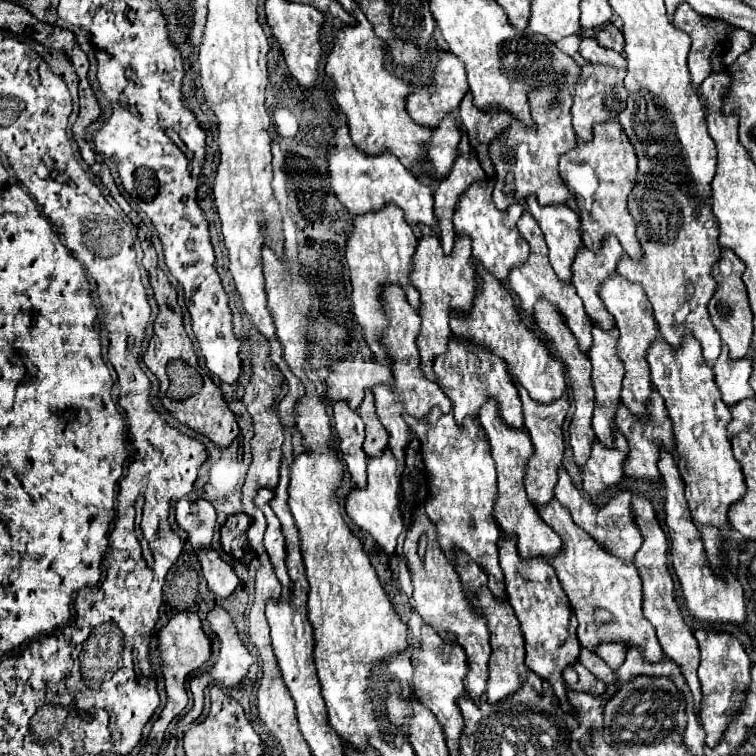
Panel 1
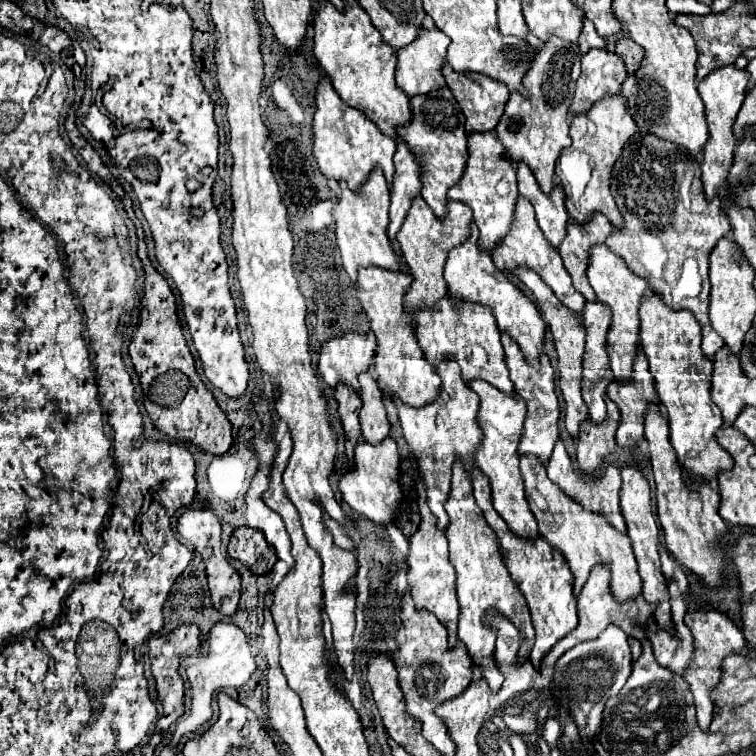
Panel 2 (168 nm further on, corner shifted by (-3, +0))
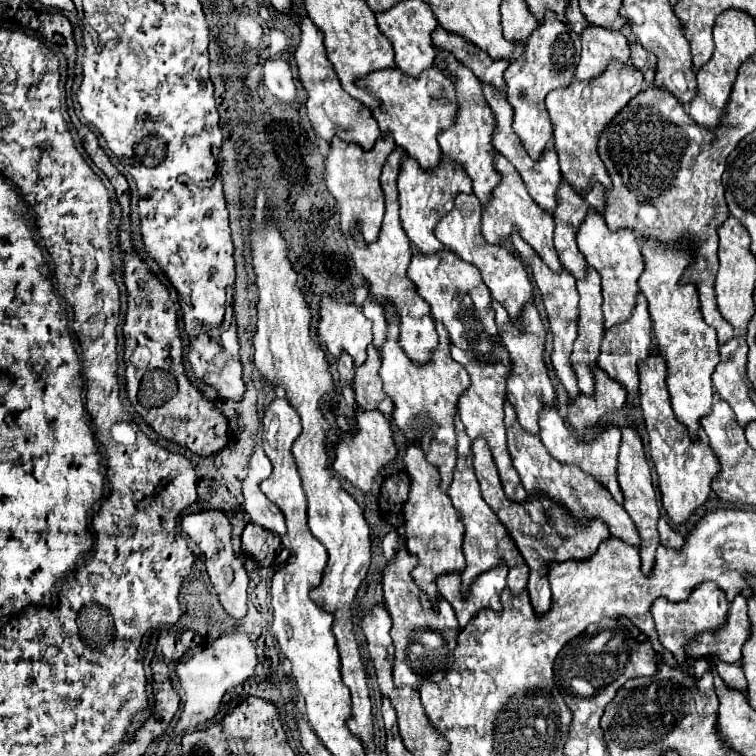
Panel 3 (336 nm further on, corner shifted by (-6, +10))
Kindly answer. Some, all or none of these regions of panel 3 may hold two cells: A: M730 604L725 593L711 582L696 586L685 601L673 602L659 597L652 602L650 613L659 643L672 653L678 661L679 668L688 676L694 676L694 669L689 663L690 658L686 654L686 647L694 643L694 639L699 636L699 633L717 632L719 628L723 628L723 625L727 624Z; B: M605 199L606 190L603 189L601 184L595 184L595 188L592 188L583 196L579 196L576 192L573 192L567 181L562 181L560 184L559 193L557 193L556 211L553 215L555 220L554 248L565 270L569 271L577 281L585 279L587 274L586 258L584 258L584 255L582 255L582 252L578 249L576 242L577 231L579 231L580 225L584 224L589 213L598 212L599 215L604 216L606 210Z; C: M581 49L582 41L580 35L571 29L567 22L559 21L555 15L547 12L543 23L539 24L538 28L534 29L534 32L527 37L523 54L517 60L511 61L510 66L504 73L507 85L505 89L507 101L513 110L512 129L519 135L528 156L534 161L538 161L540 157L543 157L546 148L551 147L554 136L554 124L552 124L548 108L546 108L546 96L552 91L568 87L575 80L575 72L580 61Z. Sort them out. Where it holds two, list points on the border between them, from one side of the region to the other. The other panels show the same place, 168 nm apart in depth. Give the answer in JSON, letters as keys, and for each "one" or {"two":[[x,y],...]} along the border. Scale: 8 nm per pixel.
{"A":"one","B":"one","C":"one"}

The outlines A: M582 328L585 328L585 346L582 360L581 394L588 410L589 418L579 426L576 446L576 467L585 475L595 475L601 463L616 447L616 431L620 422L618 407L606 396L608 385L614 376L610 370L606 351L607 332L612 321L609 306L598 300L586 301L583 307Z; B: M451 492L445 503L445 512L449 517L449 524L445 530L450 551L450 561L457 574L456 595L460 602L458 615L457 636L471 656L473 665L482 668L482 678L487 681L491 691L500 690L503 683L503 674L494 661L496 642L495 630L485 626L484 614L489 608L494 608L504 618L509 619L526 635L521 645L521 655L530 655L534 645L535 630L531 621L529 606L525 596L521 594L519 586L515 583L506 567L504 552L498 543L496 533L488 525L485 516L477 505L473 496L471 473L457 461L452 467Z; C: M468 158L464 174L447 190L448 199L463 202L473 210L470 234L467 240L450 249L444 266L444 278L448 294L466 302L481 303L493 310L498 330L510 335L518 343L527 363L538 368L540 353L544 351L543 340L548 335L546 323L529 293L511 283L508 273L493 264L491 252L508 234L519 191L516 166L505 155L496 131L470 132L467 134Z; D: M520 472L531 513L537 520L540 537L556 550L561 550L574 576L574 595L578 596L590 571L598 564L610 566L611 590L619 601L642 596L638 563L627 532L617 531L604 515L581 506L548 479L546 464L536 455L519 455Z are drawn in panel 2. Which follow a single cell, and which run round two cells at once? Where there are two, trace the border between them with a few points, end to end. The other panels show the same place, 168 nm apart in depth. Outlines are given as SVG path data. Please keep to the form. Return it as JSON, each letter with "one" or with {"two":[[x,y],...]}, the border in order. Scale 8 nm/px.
{"A":{"two":[[605,395],[603,398],[605,406],[604,418],[600,422],[595,423],[589,418]]},"B":"one","C":{"two":[[474,222],[477,229],[477,245],[481,249],[490,252]]},"D":"one"}

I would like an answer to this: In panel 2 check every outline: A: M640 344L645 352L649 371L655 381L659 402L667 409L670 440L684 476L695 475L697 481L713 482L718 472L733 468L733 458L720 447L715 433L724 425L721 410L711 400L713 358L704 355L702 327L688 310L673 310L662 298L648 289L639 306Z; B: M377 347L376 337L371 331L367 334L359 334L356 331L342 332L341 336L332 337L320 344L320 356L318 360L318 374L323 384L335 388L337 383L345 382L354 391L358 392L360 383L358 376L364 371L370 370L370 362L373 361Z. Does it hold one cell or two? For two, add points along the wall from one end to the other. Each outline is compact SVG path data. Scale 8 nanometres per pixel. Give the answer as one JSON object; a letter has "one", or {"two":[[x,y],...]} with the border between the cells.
{"A":"one","B":"one"}

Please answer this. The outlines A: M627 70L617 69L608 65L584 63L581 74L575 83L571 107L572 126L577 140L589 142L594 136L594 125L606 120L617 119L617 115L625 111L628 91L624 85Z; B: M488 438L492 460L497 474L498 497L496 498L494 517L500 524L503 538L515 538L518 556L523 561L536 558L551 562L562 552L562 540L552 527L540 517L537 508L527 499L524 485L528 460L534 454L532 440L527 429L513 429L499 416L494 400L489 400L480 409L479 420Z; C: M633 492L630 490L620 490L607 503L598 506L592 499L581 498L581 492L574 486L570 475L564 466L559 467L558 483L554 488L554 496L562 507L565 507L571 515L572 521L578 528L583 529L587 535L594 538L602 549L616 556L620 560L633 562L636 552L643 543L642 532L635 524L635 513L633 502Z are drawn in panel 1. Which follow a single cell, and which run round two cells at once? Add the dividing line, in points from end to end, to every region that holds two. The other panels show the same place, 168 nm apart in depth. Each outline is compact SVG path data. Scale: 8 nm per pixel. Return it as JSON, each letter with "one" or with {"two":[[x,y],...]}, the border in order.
{"A":"one","B":"one","C":"one"}

